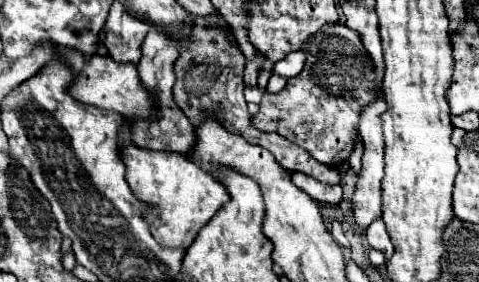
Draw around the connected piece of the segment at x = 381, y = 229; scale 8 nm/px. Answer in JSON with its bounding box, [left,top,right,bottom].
[365,218,393,258]

